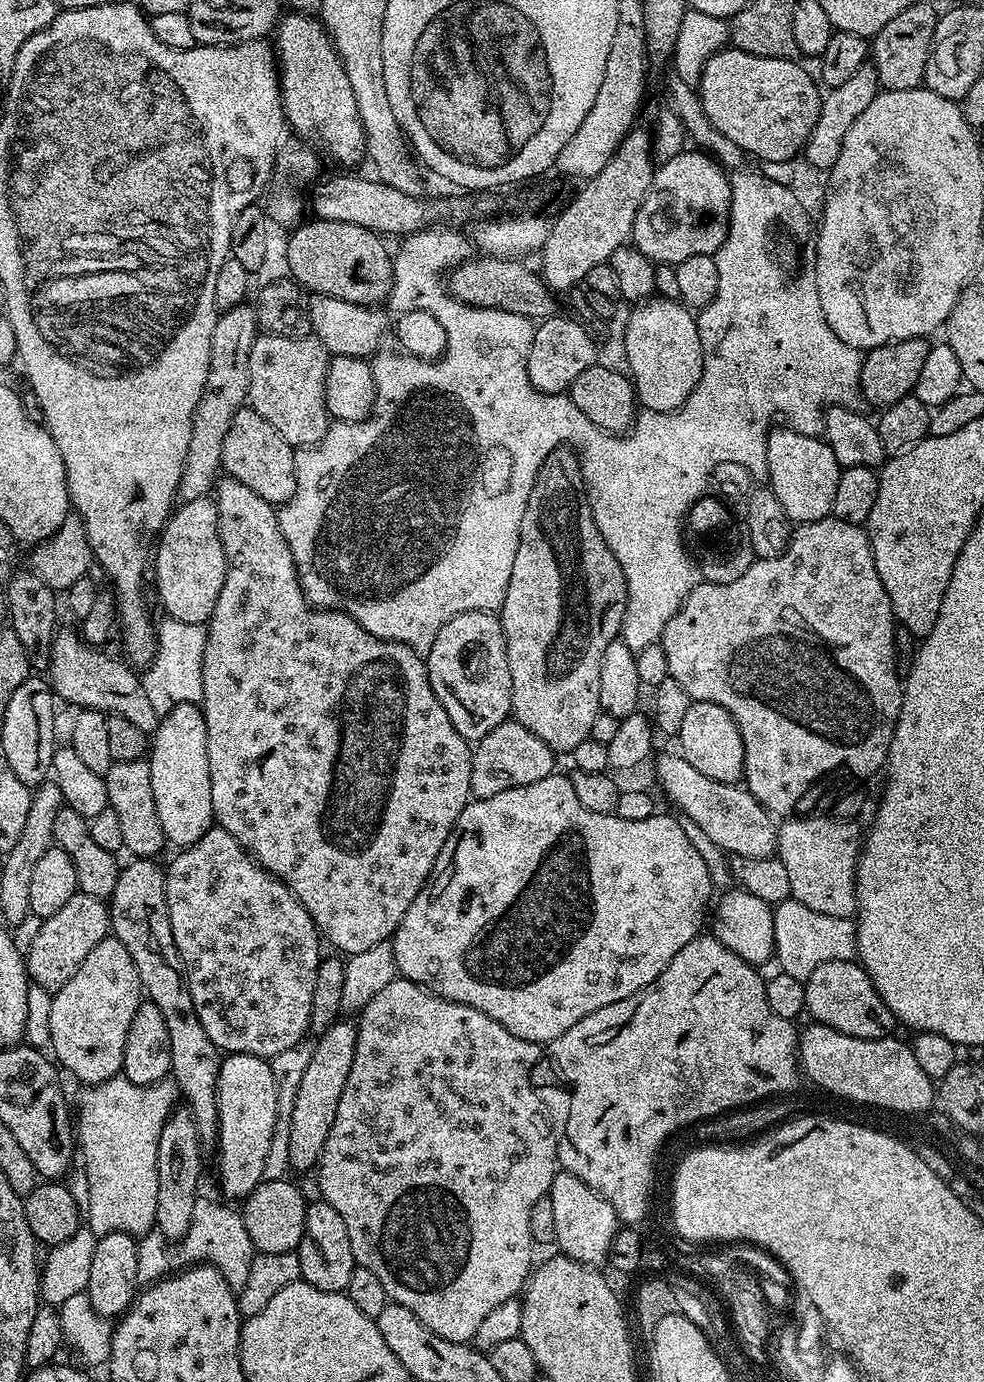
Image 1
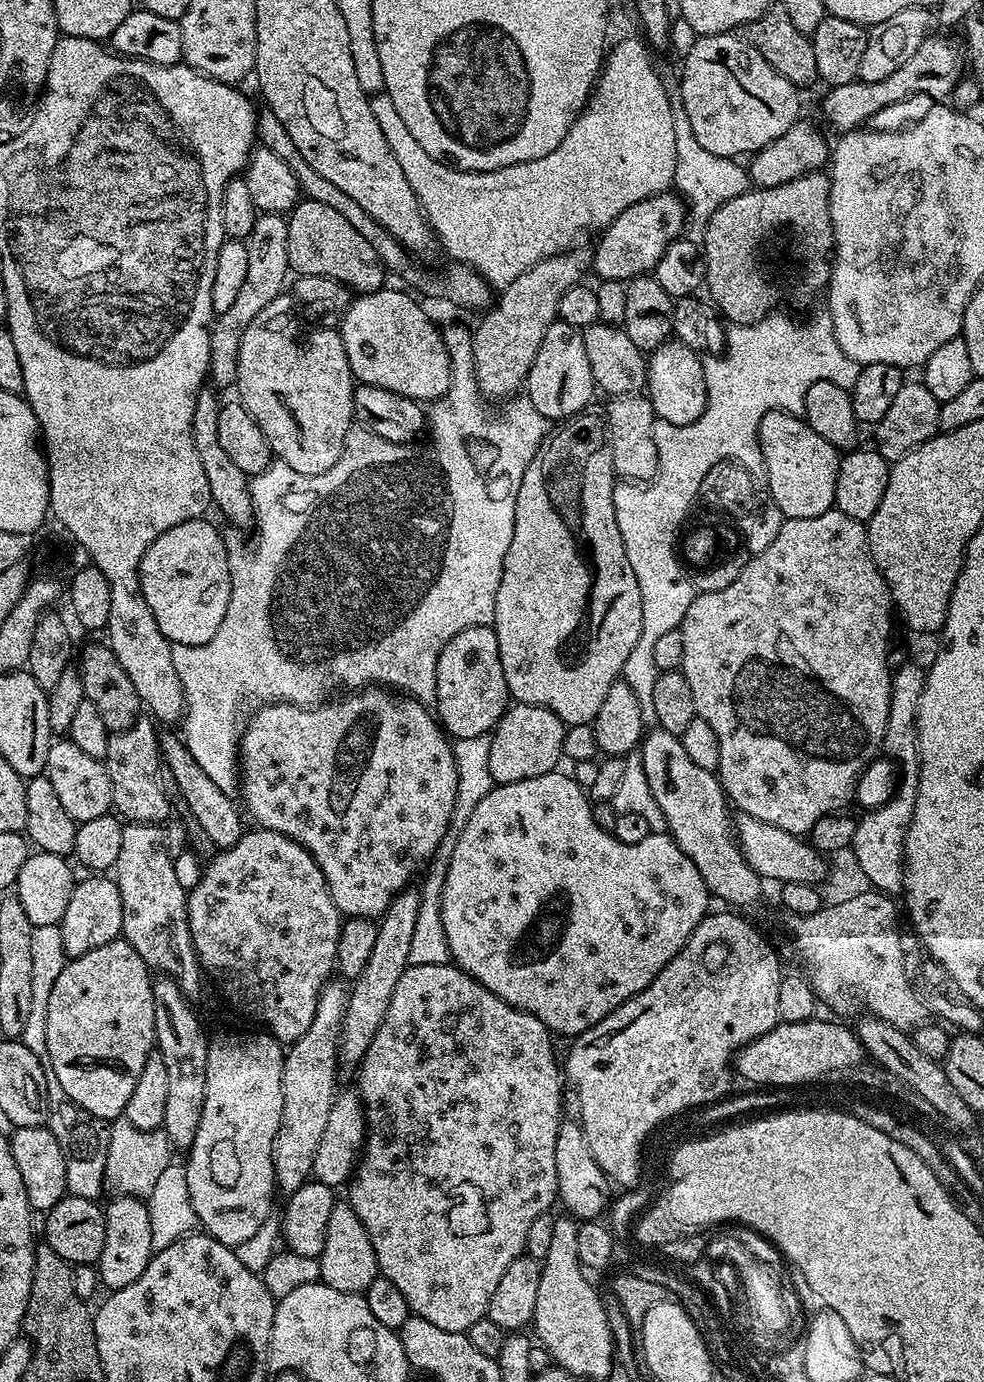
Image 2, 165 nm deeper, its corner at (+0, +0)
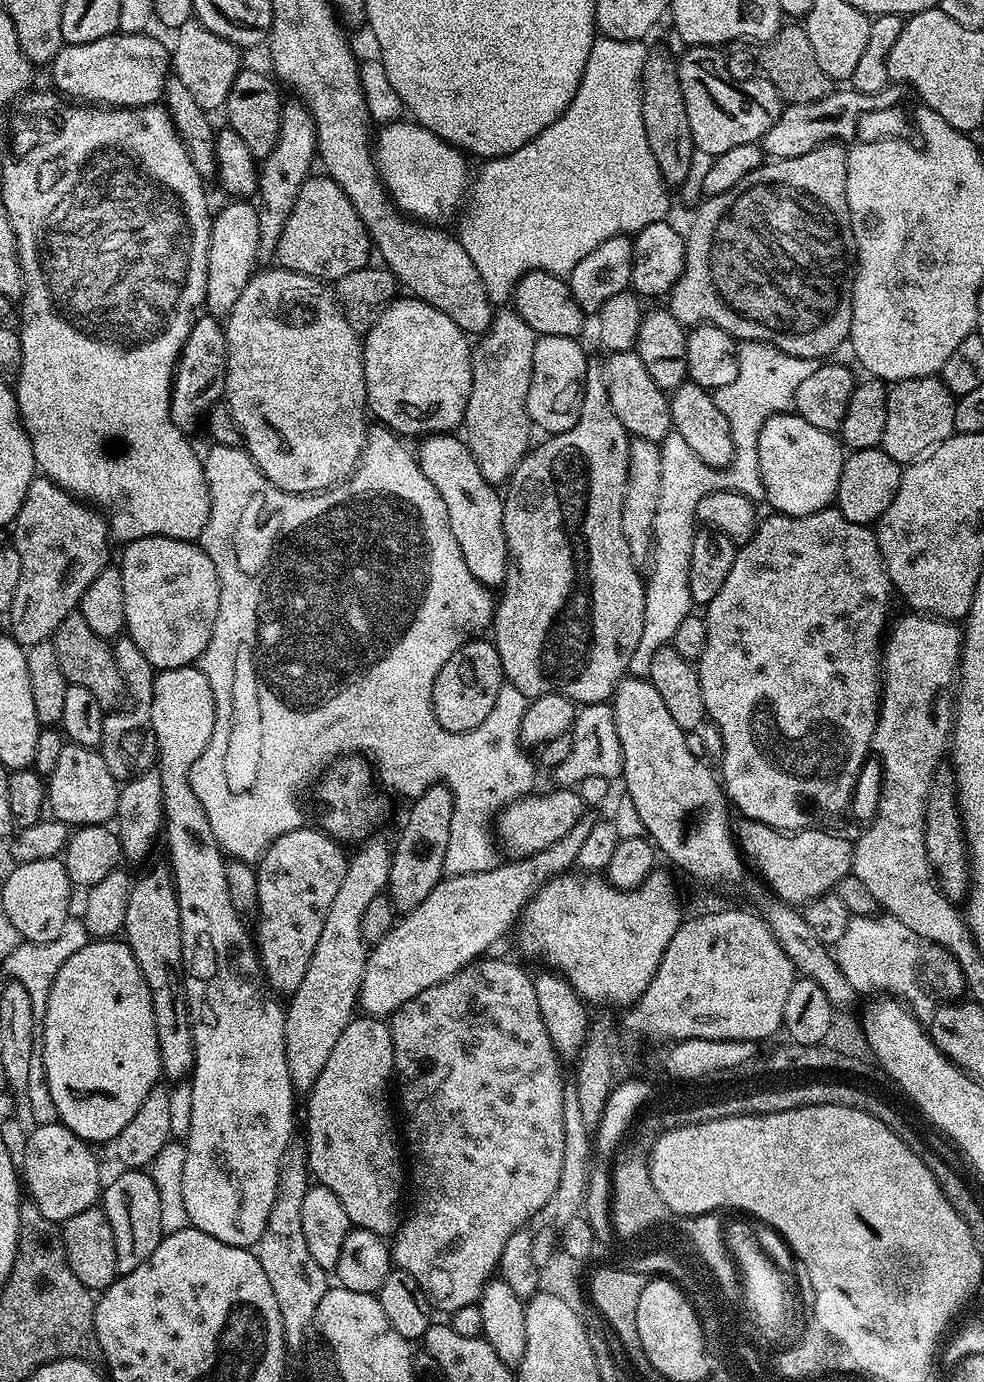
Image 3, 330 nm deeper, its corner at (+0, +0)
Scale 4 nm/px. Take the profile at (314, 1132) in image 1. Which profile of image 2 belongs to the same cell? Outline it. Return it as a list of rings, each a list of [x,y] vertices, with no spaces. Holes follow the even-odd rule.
[[[405,890],[394,897],[384,915],[379,917],[378,938],[374,938],[374,950],[370,950],[370,959],[367,960],[362,974],[358,974],[358,978],[350,984],[348,1005],[340,1027],[340,1044],[336,1047],[341,1069],[355,1069],[364,1059],[370,1042],[374,1042],[378,1026],[382,1026],[386,1010],[390,1010],[394,986],[398,986],[398,978],[402,978],[404,969],[409,967],[410,941],[414,936],[414,922],[418,922],[419,905],[419,891]]]

